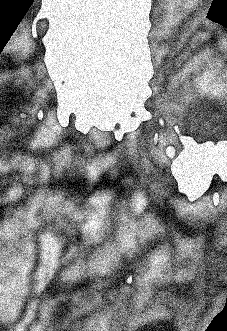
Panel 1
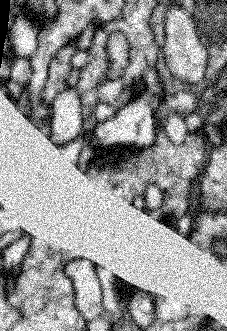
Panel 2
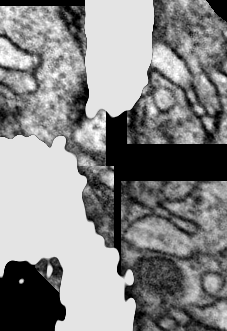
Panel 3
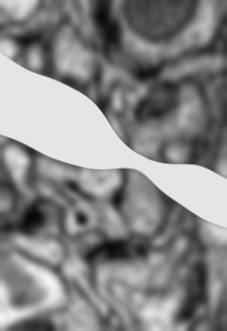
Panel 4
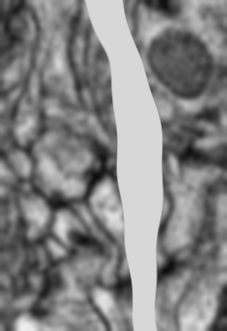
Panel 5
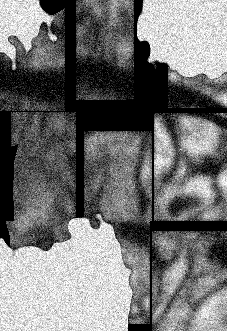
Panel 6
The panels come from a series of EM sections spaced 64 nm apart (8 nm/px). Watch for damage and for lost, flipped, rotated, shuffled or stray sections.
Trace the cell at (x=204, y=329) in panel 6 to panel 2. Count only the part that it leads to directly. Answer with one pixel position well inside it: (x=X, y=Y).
(x=0, y=317)

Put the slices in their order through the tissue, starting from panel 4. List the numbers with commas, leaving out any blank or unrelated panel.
4, 6, 5, 1, 2, 3

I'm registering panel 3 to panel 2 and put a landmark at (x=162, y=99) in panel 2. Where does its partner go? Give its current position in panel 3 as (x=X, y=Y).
(x=134, y=196)

